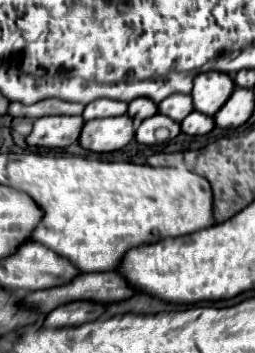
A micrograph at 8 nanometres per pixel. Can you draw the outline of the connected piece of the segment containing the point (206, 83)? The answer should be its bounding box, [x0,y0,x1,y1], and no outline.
[192,71,236,115]

